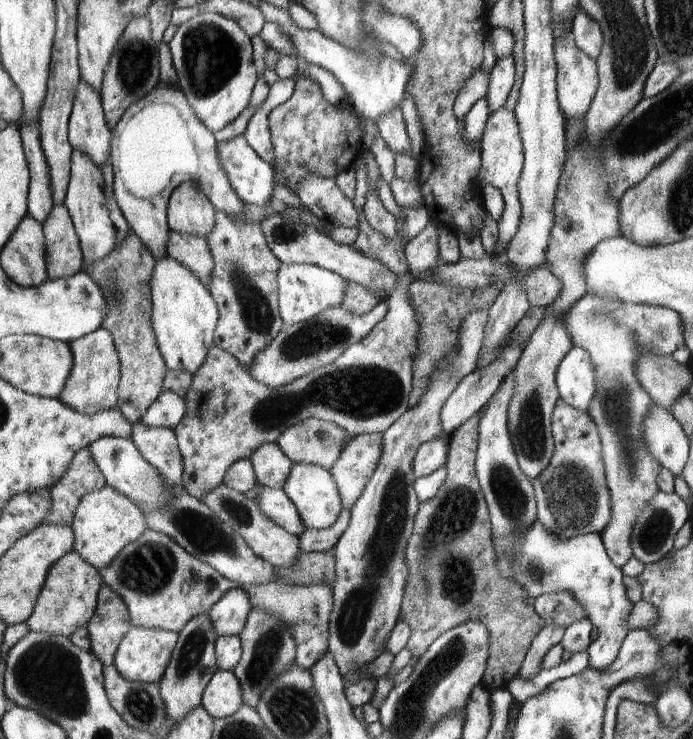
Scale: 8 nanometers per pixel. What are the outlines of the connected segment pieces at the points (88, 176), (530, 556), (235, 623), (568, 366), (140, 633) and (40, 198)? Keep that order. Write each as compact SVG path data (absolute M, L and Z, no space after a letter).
M72 148L70 162L71 174L63 205L75 226L84 261L92 264L96 260L104 260L114 250L114 246L122 244L130 227L116 202L113 188L104 182L102 169L88 158L88 154L75 148Z
M536 518L532 522L532 528L520 540L514 540L514 546L520 552L512 556L514 576L509 580L520 584L527 597L532 596L536 599L562 590L570 592L574 600L584 608L590 624L598 630L597 639L588 646L589 666L596 672L606 672L626 638L628 618L634 604L626 596L626 588L622 582L623 572L612 564L601 534L586 533L562 540L550 534L544 528L544 524Z
M232 588L210 608L208 616L218 637L239 636L251 610L246 592L242 588Z
M573 346L558 364L555 379L559 398L588 415L596 394L596 370L588 352Z
M132 627L126 636L122 637L116 654L114 654L114 666L120 676L129 681L158 684L164 676L168 663L172 656L179 633L164 629L149 629L144 627Z
M20 121L19 131L30 172L27 214L44 225L44 220L48 218L54 204L52 204L52 186L50 186L50 176L48 176L48 164L46 164L39 139L38 122L24 124Z

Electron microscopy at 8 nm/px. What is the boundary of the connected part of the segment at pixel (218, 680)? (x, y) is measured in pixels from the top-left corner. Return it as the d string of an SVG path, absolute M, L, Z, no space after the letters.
M217 669L203 692L201 705L212 720L224 720L238 712L243 702L241 686L233 671Z

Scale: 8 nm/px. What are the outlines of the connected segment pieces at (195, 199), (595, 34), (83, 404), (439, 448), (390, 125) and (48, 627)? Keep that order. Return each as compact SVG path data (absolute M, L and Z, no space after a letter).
M194 182L180 183L170 195L167 223L170 230L206 239L217 210Z
M584 12L576 14L572 23L572 36L576 46L584 54L596 60L600 56L600 50L604 46L604 36L600 26Z
M100 327L98 330L69 343L72 351L72 370L70 370L70 376L64 384L64 390L58 396L58 400L64 402L70 410L76 410L76 412L88 416L117 408L117 390L121 368L118 353L114 348L114 342L112 342L112 334L106 328Z
M436 438L422 443L412 460L414 480L432 474L445 466L449 453L449 438Z
M396 108L394 112L382 116L378 122L378 132L380 139L386 141L390 150L396 154L411 154L411 143L406 133L406 124L402 117L401 108Z
M68 552L50 567L44 588L34 604L32 616L25 623L32 632L72 636L76 630L85 628L90 618L94 616L100 588L102 588L102 579L98 571L78 552Z

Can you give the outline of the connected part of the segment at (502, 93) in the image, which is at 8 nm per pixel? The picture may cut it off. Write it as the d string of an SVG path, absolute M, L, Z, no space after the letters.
M512 53L504 58L497 58L492 72L490 72L490 82L484 100L488 102L488 112L494 114L504 107L512 90L516 76L516 64Z

